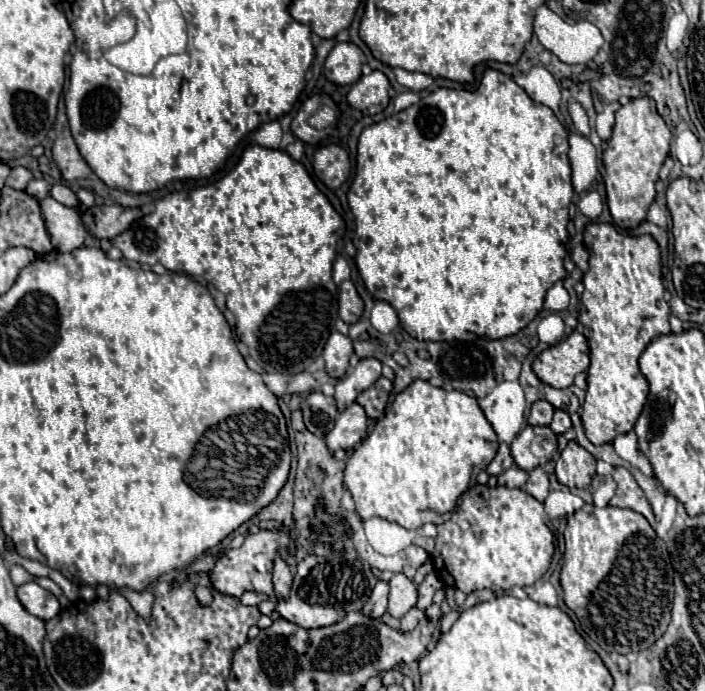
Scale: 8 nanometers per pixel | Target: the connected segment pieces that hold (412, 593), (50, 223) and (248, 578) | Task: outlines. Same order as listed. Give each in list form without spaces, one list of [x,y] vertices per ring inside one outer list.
[[[402,574],[390,576],[388,584],[390,584],[388,614],[392,614],[394,618],[402,618],[410,608],[416,606],[416,584]]]
[[[44,198],[40,202],[42,214],[46,220],[48,234],[52,238],[54,250],[58,252],[70,252],[80,246],[80,222],[78,212],[74,208],[68,208],[60,204],[54,198]]]
[[[260,530],[258,534],[250,534],[240,548],[228,550],[214,566],[212,570],[212,586],[230,596],[242,596],[246,590],[256,590],[266,594],[268,598],[274,598],[272,588],[272,568],[274,568],[274,556],[278,550],[290,548],[290,534],[288,530]]]

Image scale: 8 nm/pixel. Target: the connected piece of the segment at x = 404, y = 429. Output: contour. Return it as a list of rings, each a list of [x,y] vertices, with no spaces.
[[[414,380],[404,392],[400,392],[400,394],[394,398],[394,402],[392,402],[392,406],[386,410],[384,418],[378,420],[378,424],[374,426],[374,430],[370,432],[370,436],[354,450],[354,454],[350,456],[350,460],[348,460],[348,464],[346,464],[344,484],[346,484],[346,488],[352,492],[352,498],[354,498],[354,502],[356,502],[356,512],[360,514],[362,520],[368,520],[368,518],[378,516],[378,518],[396,522],[396,524],[400,524],[400,526],[404,526],[404,528],[414,528],[412,522],[414,522],[414,514],[416,514],[416,512],[422,512],[422,510],[436,510],[436,512],[444,514],[444,512],[454,510],[454,506],[456,506],[456,502],[458,502],[458,496],[462,496],[468,488],[472,488],[472,486],[476,484],[476,476],[478,476],[478,472],[480,472],[480,466],[482,466],[482,470],[484,470],[484,468],[492,462],[492,458],[496,456],[496,450],[498,450],[496,432],[492,430],[490,422],[486,420],[484,412],[480,410],[476,398],[472,398],[472,396],[468,396],[468,394],[464,394],[464,392],[446,392],[444,388],[436,388],[436,386],[428,384],[426,380]]]

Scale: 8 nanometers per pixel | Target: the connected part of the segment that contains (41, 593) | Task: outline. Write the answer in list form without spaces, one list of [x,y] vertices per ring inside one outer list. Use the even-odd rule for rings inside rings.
[[[36,582],[18,586],[18,598],[30,614],[34,614],[42,620],[50,620],[60,612],[58,598],[54,594],[50,594],[48,590],[40,588]]]

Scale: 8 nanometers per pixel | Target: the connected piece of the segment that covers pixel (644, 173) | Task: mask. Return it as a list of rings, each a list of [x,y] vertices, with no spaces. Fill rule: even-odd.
[[[634,98],[630,104],[622,106],[616,112],[616,124],[612,138],[606,142],[606,150],[602,156],[606,176],[606,204],[614,222],[622,230],[636,228],[644,222],[648,206],[654,202],[656,196],[656,180],[658,172],[668,156],[670,150],[670,130],[662,116],[656,112],[656,104],[650,98]]]

